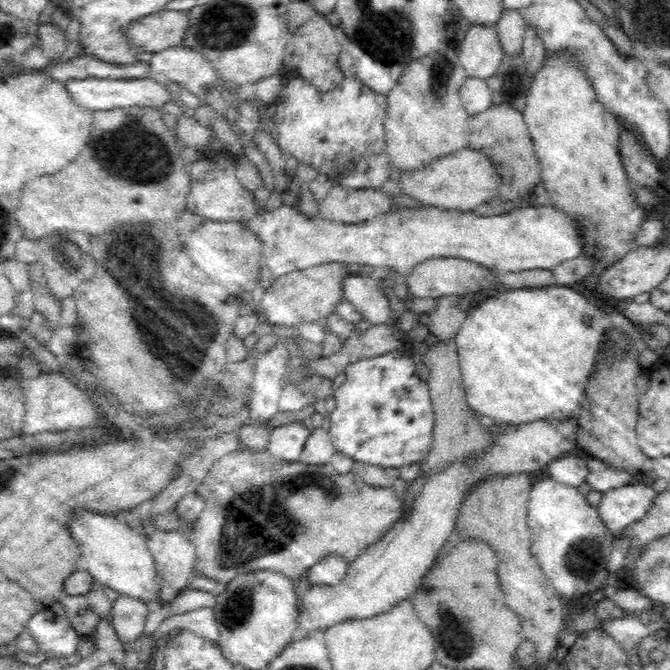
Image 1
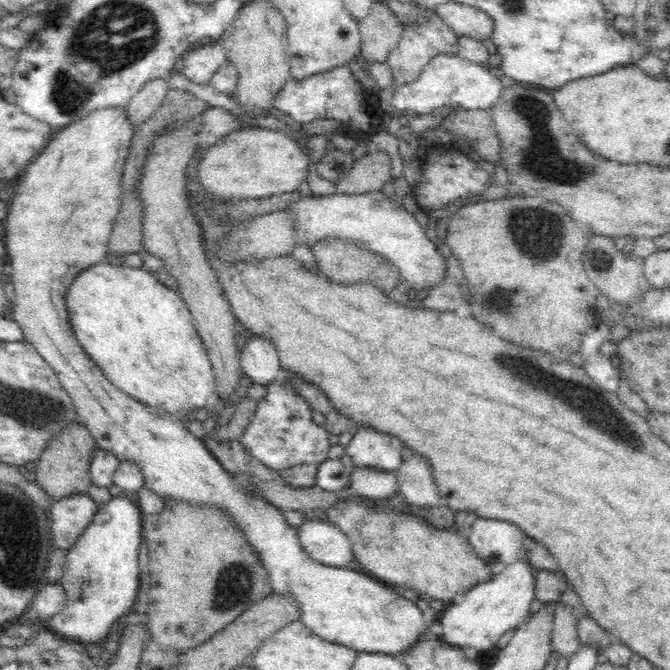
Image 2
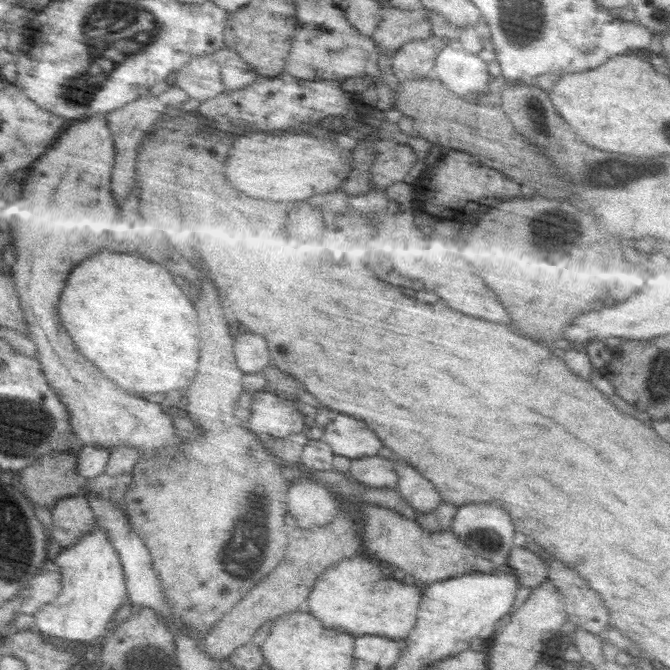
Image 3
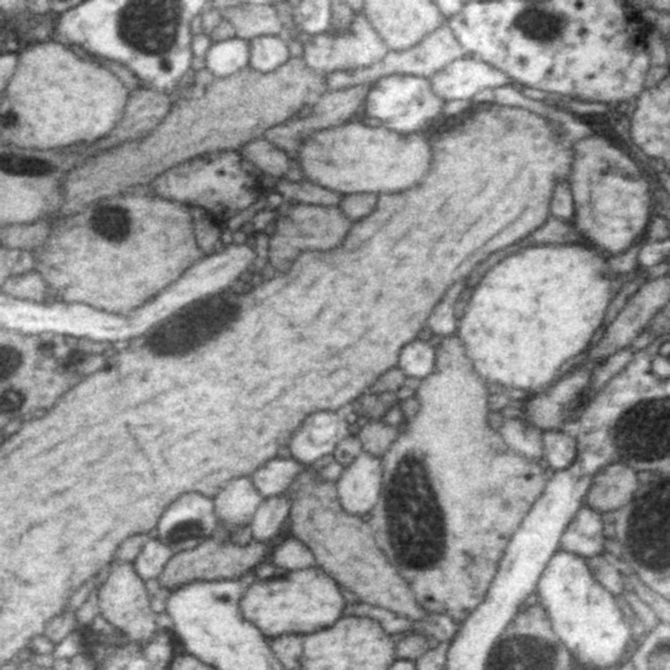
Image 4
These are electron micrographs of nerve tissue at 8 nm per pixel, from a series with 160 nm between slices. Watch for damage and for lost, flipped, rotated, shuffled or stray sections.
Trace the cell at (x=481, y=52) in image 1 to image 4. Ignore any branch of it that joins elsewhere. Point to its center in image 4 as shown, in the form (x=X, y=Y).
(x=463, y=79)

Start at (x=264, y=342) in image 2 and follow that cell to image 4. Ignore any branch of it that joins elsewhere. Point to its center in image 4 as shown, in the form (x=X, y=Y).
(x=417, y=361)

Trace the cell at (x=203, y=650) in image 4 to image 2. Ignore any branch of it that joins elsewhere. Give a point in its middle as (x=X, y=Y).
(x=481, y=616)

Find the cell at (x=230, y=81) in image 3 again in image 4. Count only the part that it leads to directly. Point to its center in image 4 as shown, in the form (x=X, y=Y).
(x=440, y=47)

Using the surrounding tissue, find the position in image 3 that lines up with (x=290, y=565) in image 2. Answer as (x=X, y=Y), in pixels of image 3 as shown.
(x=287, y=553)

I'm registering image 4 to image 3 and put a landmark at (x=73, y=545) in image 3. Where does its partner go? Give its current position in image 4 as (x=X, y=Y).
(x=590, y=546)

